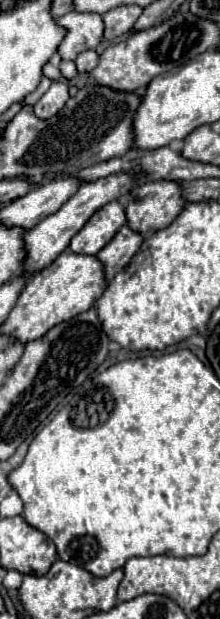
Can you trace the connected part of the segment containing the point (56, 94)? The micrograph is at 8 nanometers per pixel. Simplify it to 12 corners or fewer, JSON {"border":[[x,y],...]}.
{"border":[[54,81],[34,105],[40,119],[56,115],[68,99],[68,85]]}

